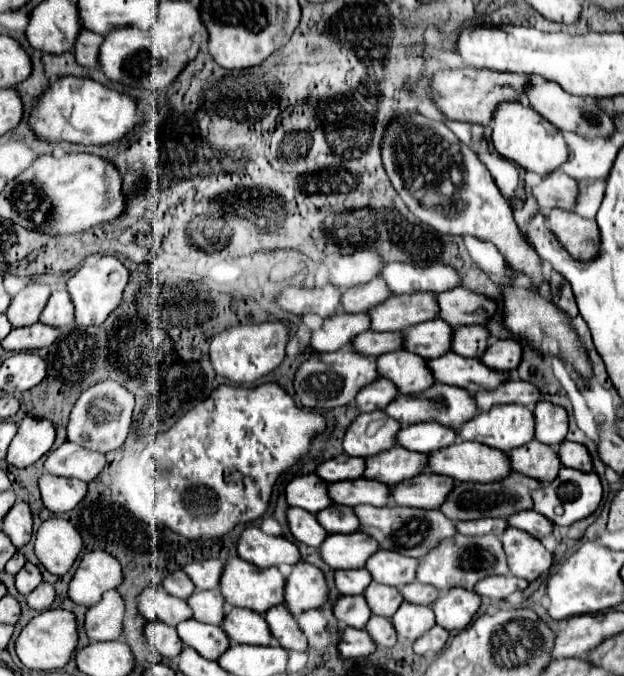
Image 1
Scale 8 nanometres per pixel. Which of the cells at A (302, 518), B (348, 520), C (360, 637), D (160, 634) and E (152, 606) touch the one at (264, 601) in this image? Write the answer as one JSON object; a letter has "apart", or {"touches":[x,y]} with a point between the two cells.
{"A":"apart","B":"apart","C":"apart","D":"apart","E":"apart"}

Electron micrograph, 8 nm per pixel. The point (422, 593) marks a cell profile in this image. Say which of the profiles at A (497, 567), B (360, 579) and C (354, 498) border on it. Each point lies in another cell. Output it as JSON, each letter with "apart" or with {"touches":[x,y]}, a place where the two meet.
{"A":{"touches":[429,584]},"B":"apart","C":"apart"}

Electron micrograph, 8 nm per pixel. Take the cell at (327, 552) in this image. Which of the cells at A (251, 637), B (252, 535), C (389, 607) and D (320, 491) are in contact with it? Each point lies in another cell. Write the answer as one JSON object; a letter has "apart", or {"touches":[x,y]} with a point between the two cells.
{"A":"apart","B":"apart","C":"apart","D":"apart"}

